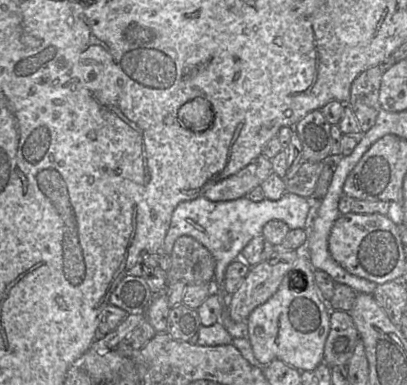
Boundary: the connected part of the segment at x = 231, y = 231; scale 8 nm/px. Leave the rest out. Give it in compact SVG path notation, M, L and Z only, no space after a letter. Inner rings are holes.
M288 191L280 199L264 198L258 202L251 201L245 196L230 201L210 201L204 196L199 196L180 202L176 206L164 238L163 249L167 254L170 254L176 239L183 235L193 237L208 249L216 262L215 275L210 283L214 289L217 289L217 295L223 303L220 323L233 338L248 338L246 320L234 322L226 314L231 296L223 293L226 268L234 259L240 258L242 249L253 237L262 234L262 228L267 222L271 220L283 221L290 230L304 228L310 207L311 198L304 198Z

